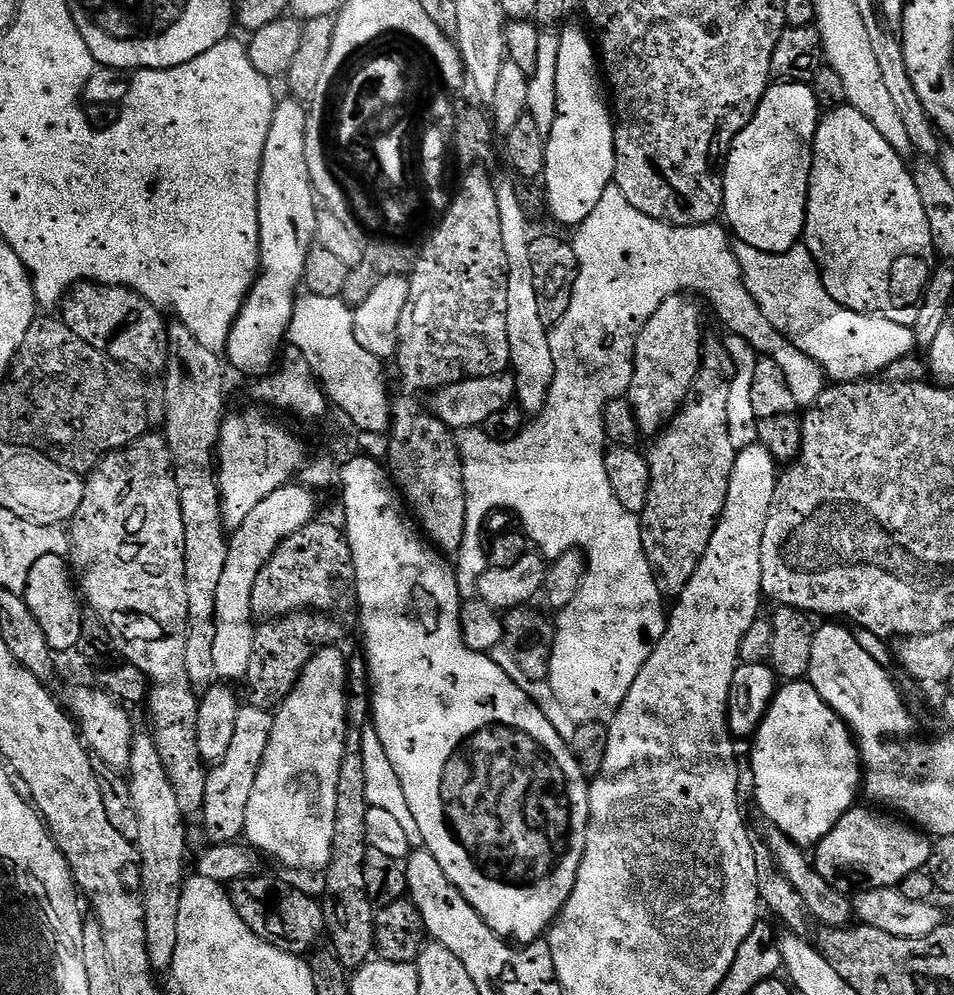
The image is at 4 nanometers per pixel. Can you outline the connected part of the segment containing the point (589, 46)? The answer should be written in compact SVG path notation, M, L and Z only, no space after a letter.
M565 27L559 33L560 44L554 49L556 56L556 116L552 129L546 132L546 166L542 177L544 196L548 199L548 212L560 224L578 226L594 211L602 193L613 187L616 175L616 125L609 101L600 93L602 72L598 67L598 52L589 33L580 28Z

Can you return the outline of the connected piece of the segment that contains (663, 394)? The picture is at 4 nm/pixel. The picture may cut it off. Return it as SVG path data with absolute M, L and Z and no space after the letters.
M688 294L671 296L654 310L650 322L642 326L636 339L634 374L626 398L632 404L641 433L652 438L667 428L680 405L688 397L690 386L700 369L702 335L700 308Z

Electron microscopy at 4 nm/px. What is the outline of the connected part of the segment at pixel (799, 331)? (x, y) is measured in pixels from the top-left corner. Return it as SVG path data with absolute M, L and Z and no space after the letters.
M733 239L732 249L738 258L738 266L742 266L746 290L750 290L762 314L766 314L770 326L774 326L774 330L778 330L789 342L798 346L798 350L814 358L814 362L818 362L833 381L855 382L879 377L887 373L888 367L894 362L917 351L915 327L898 326L898 322L890 322L890 318L881 316L863 316L834 302L822 282L820 268L808 248L797 246L789 252L763 252L754 250L754 246L746 246L746 242Z

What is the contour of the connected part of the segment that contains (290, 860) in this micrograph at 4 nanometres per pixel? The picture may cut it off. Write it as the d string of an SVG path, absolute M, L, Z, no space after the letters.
M329 646L320 649L314 658L302 670L294 690L275 709L272 717L272 732L268 736L266 752L260 763L258 778L254 778L254 790L250 794L250 802L246 806L246 826L244 836L247 843L260 853L261 857L277 860L288 868L320 868L327 869L328 863L332 861L332 847L334 846L334 802L338 798L338 770L342 766L344 749L348 743L348 660L340 653L341 649Z

